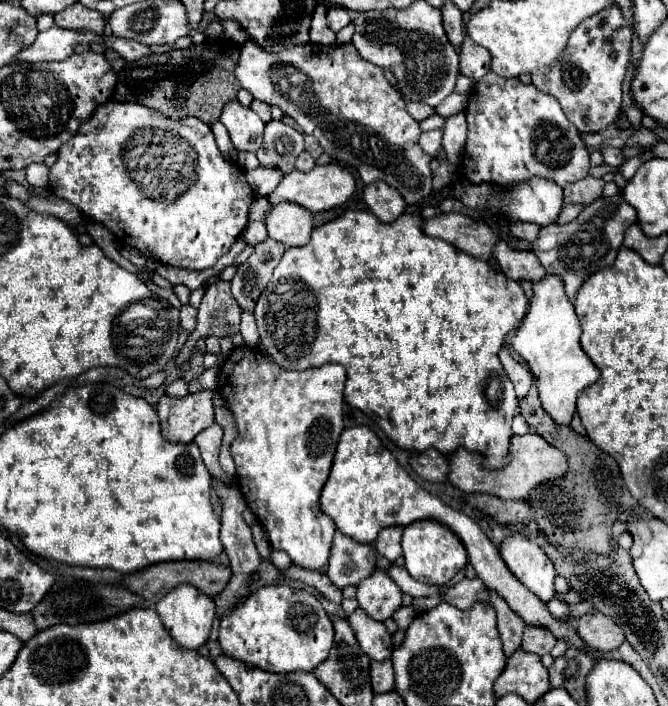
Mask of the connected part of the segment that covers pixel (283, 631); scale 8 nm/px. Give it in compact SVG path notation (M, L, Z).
M264 586L248 594L248 598L240 600L236 608L224 614L220 620L220 646L226 656L232 656L236 660L242 660L246 664L252 664L260 670L268 672L292 672L292 670L306 670L312 672L316 664L324 662L328 658L328 652L332 648L332 622L328 614L324 612L322 604L304 590L292 590L290 586Z

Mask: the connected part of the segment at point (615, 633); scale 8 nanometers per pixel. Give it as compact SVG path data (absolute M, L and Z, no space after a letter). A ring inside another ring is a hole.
M600 612L580 616L576 632L582 638L582 642L588 644L590 650L596 650L600 654L608 654L624 642L624 634L620 632L620 628Z

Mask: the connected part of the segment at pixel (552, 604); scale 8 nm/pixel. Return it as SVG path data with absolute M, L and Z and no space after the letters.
M554 598L554 600L546 602L546 610L548 610L548 612L552 612L552 616L554 616L554 618L562 618L562 616L568 616L566 608L568 608L568 604L566 604L564 600L558 600L558 598Z

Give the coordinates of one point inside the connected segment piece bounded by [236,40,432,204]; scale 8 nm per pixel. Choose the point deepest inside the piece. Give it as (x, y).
(344, 101)

